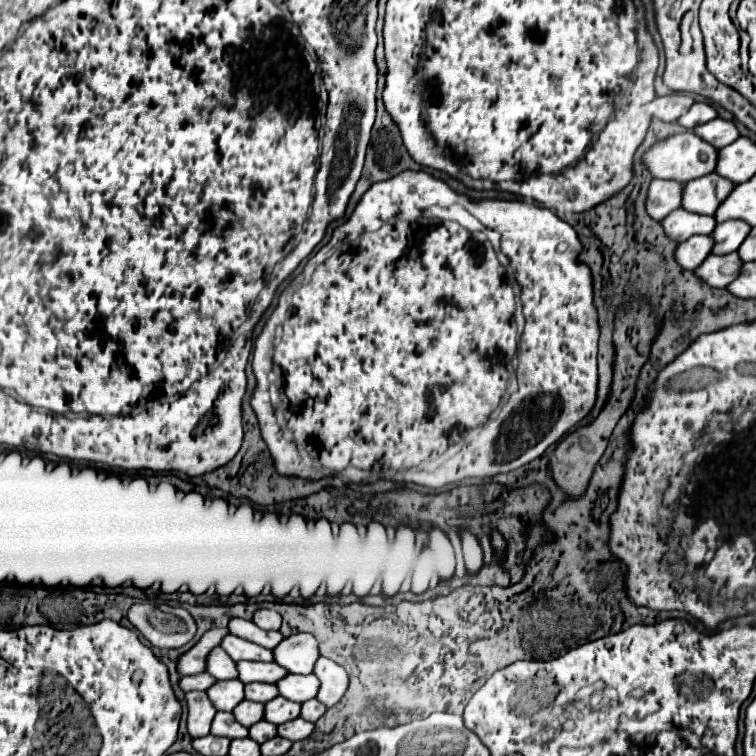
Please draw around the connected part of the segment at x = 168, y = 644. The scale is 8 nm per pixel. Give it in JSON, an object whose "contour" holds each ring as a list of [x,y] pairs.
{"contour":[[[133,604],[129,620],[153,646],[167,650],[185,646],[197,632],[195,618],[181,606]]]}

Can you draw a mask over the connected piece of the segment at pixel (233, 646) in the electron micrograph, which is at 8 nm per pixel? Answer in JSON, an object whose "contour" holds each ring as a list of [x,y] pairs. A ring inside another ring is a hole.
{"contour":[[[229,634],[229,636],[223,638],[221,648],[223,648],[235,662],[239,662],[239,660],[273,662],[273,652],[271,652],[271,650],[267,650],[267,648],[263,648],[263,646],[257,646],[257,644],[249,642],[249,640],[243,640],[243,638],[239,638],[239,636],[233,636],[233,634]]]}

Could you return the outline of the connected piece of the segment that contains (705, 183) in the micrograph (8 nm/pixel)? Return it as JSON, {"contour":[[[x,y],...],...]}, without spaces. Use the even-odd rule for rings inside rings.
{"contour":[[[719,174],[695,178],[683,188],[683,208],[689,212],[713,216],[715,208],[719,208],[719,202],[731,194],[731,188],[735,188],[735,184]]]}

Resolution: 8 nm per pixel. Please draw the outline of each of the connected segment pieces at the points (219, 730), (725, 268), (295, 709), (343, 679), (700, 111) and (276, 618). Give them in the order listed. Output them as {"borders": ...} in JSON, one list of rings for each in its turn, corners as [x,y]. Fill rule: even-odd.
{"borders":[[[[217,712],[215,720],[213,720],[213,726],[211,726],[211,734],[235,740],[235,738],[247,738],[249,728],[241,726],[231,712]]],[[[737,252],[723,254],[723,256],[711,254],[695,270],[695,274],[701,280],[705,280],[709,286],[713,286],[713,288],[725,288],[727,284],[731,284],[731,280],[735,280],[735,276],[739,276],[739,268],[741,266],[743,266],[743,262],[741,262]]],[[[277,696],[275,700],[265,704],[265,720],[271,722],[271,724],[277,724],[277,726],[285,724],[289,720],[299,718],[299,714],[301,714],[299,708],[301,706],[297,702],[291,702],[291,700],[283,698],[283,696]]],[[[319,658],[315,664],[315,676],[321,680],[321,688],[317,694],[317,700],[323,702],[327,708],[335,706],[349,686],[349,676],[343,666],[329,658]]],[[[695,102],[687,114],[683,114],[677,122],[685,128],[695,128],[699,124],[705,124],[709,120],[717,118],[717,110],[707,102]]],[[[257,610],[253,616],[253,622],[261,628],[261,630],[279,630],[281,628],[281,614],[277,614],[275,610]]]]}

